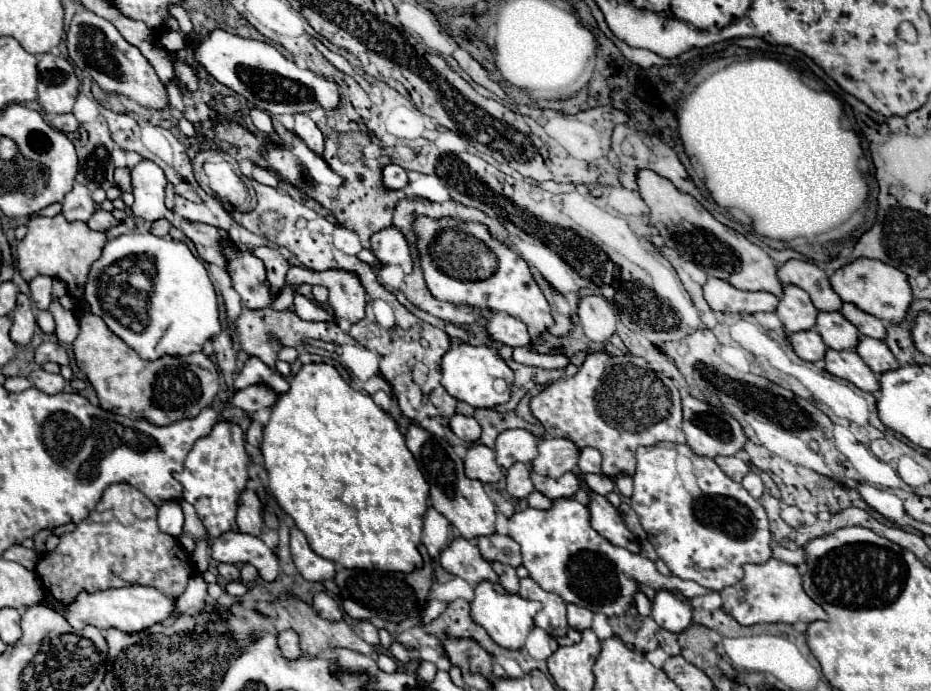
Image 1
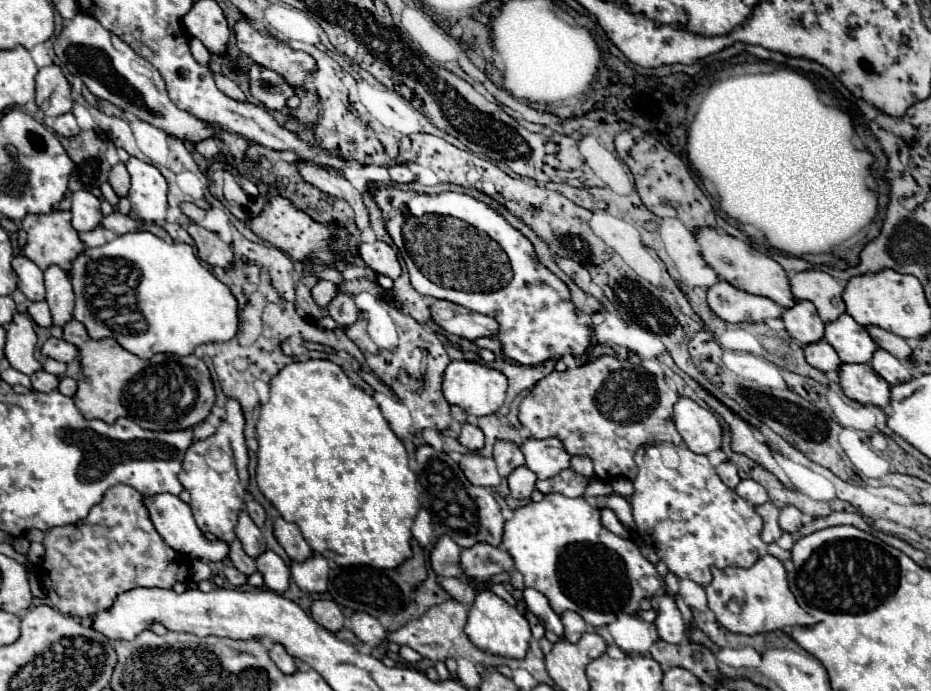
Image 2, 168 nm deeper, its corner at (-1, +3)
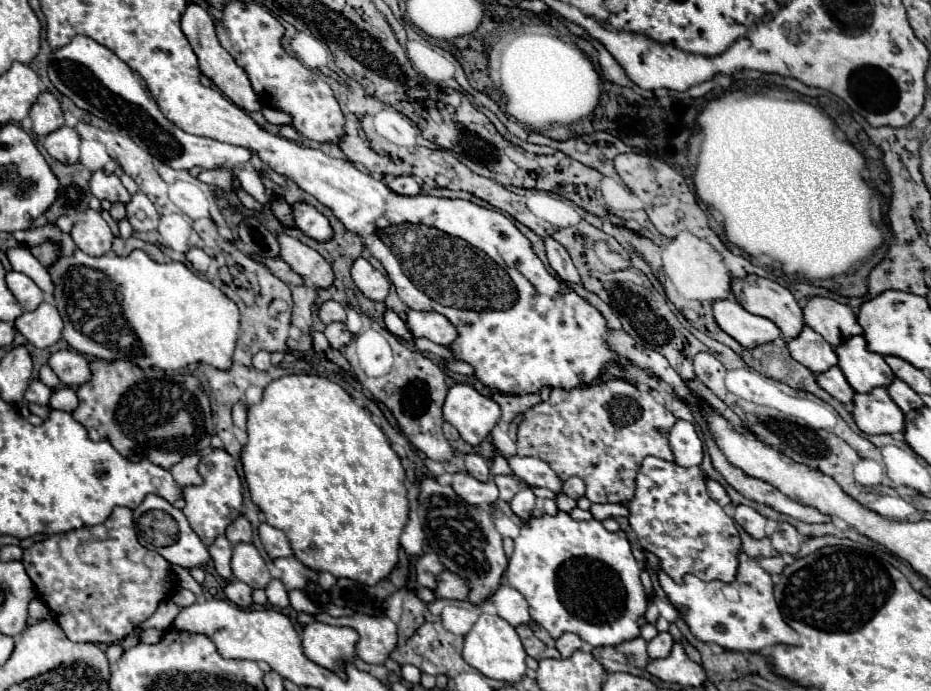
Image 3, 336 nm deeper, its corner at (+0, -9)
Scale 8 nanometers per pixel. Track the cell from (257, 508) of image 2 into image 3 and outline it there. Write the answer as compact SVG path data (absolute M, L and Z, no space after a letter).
M239 516L231 526L229 530L225 532L225 538L231 542L231 544L241 544L241 542L251 542L251 524Z

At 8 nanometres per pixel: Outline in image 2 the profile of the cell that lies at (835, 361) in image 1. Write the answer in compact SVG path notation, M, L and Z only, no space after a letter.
M840 364L838 368L840 388L852 400L862 404L874 404L886 408L890 404L890 384L872 370L870 364L854 366L854 364Z

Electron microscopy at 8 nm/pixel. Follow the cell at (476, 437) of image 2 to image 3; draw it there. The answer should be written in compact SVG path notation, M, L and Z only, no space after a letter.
M467 454L465 456L465 466L467 466L467 472L473 478L477 478L479 482L487 482L489 480L489 466L479 454Z

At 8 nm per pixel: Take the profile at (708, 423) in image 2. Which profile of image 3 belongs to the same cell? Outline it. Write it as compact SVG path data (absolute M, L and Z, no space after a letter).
M675 422L669 432L669 446L673 450L673 462L677 462L677 466L699 466L703 460L703 442L691 422Z

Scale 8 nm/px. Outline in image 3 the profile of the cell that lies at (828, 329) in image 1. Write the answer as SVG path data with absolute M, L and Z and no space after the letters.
M863 336L849 338L835 352L839 356L839 368L855 392L867 394L873 388L887 388L895 378L883 356L867 350Z

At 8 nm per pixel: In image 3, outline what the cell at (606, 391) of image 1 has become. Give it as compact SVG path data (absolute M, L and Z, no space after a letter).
M625 380L579 386L569 392L553 388L547 402L523 414L517 456L535 456L547 462L563 482L579 476L587 486L589 502L627 504L635 494L635 476L645 456L673 462L667 436L675 420L649 392Z

